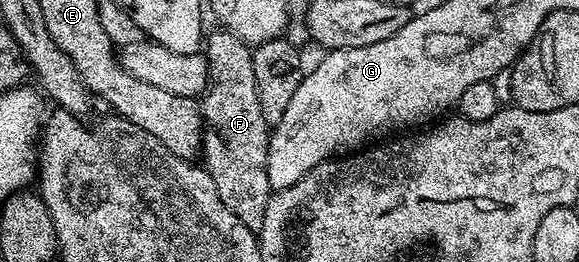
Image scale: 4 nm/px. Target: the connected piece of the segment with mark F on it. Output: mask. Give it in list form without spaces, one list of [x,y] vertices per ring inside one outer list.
[[[230,31],[208,32],[203,47],[209,62],[209,86],[200,100],[203,116],[203,166],[215,181],[219,201],[235,213],[239,221],[260,225],[267,213],[271,188],[267,177],[267,149],[271,124],[259,109],[259,89],[255,89],[255,65],[250,44]]]

